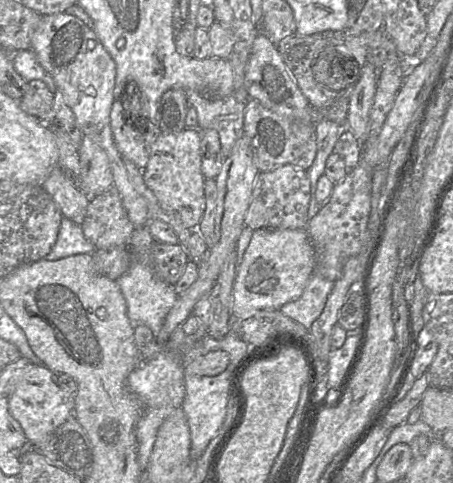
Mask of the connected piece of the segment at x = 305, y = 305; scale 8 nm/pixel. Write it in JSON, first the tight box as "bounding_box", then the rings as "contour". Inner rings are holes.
{"bounding_box":[280,273,334,330],"contour":[[[313,273],[302,293],[295,301],[284,304],[280,312],[309,330],[321,315],[334,282],[319,273]]]}

